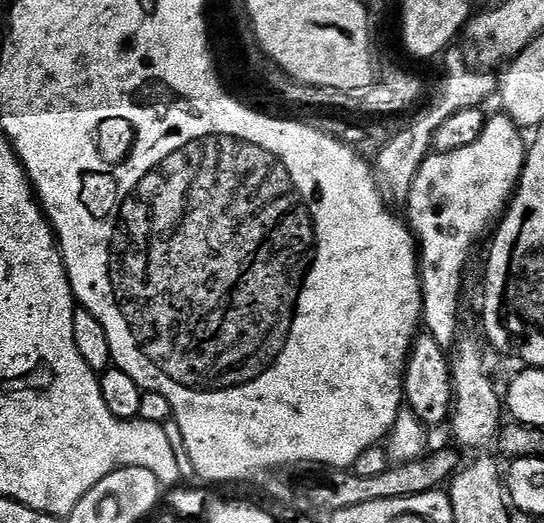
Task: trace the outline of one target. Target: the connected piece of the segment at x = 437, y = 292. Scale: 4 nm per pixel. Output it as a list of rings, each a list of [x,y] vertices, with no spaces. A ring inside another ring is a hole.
[[[497,114],[497,116],[489,115],[487,119],[485,119],[482,134],[474,142],[470,142],[470,146],[462,146],[462,150],[454,150],[453,152],[437,152],[435,154],[429,154],[429,156],[422,162],[422,166],[418,170],[418,174],[410,186],[410,194],[406,201],[406,207],[408,207],[406,223],[408,227],[412,229],[412,235],[415,236],[418,241],[418,255],[420,258],[420,294],[424,297],[422,324],[426,329],[427,335],[433,336],[438,342],[438,346],[445,350],[451,349],[458,339],[456,327],[460,324],[460,291],[464,288],[464,271],[468,268],[468,255],[471,254],[472,247],[483,238],[484,231],[486,231],[488,227],[491,229],[493,225],[503,217],[515,193],[516,185],[520,182],[520,175],[524,169],[524,158],[526,155],[526,136],[525,140],[524,136],[525,133],[522,129],[516,125],[513,120],[509,119],[508,116],[503,114]]]

